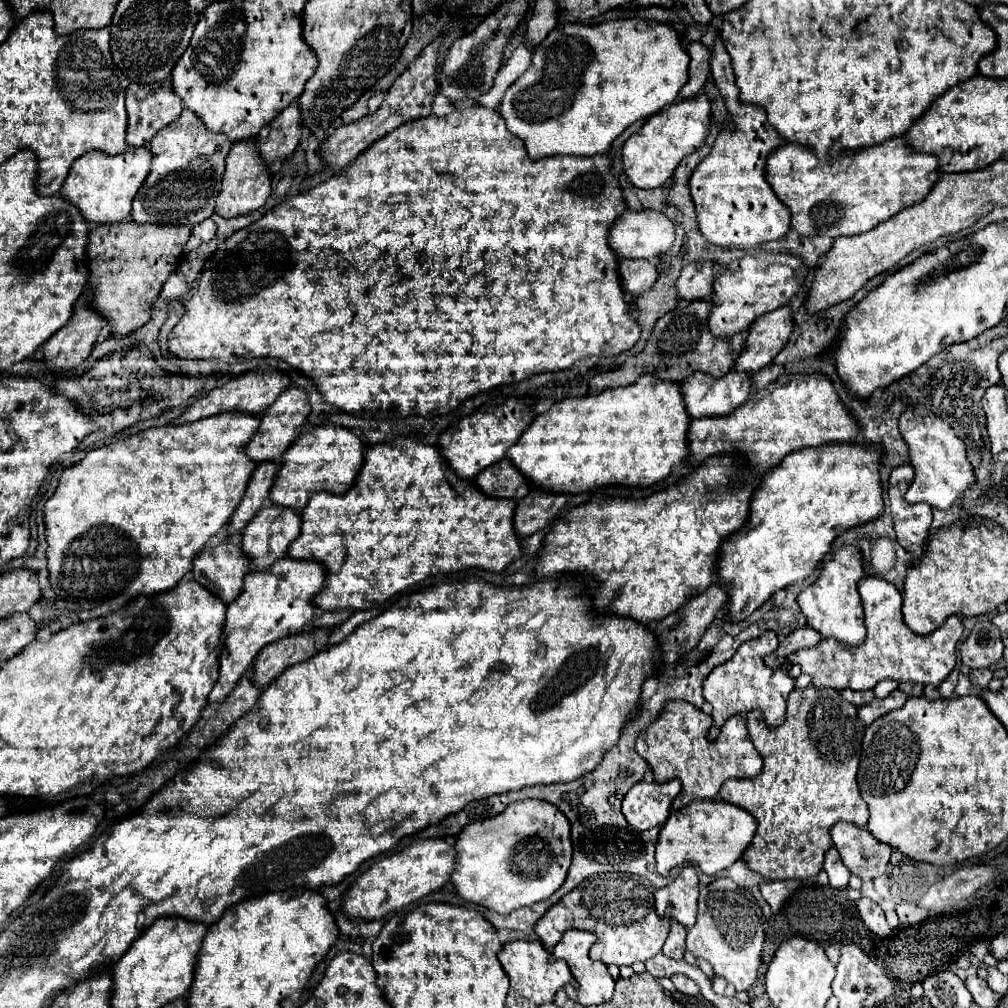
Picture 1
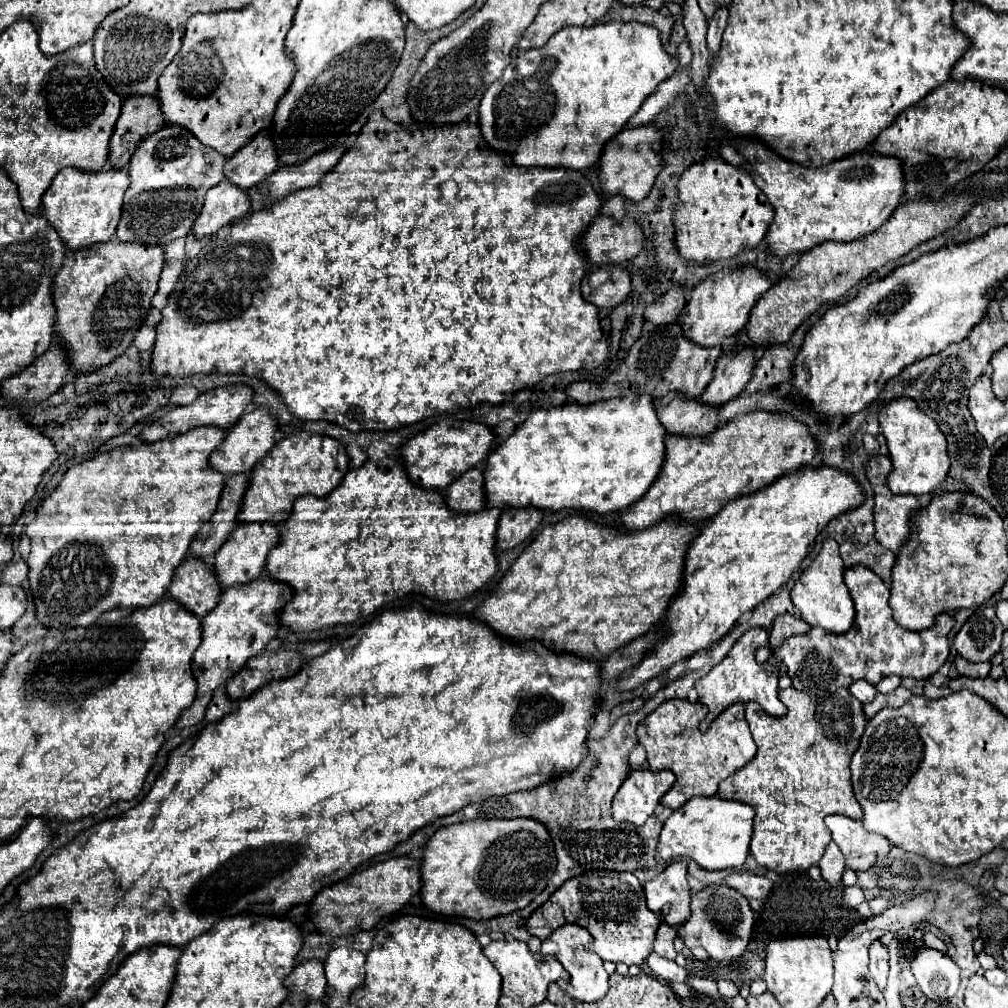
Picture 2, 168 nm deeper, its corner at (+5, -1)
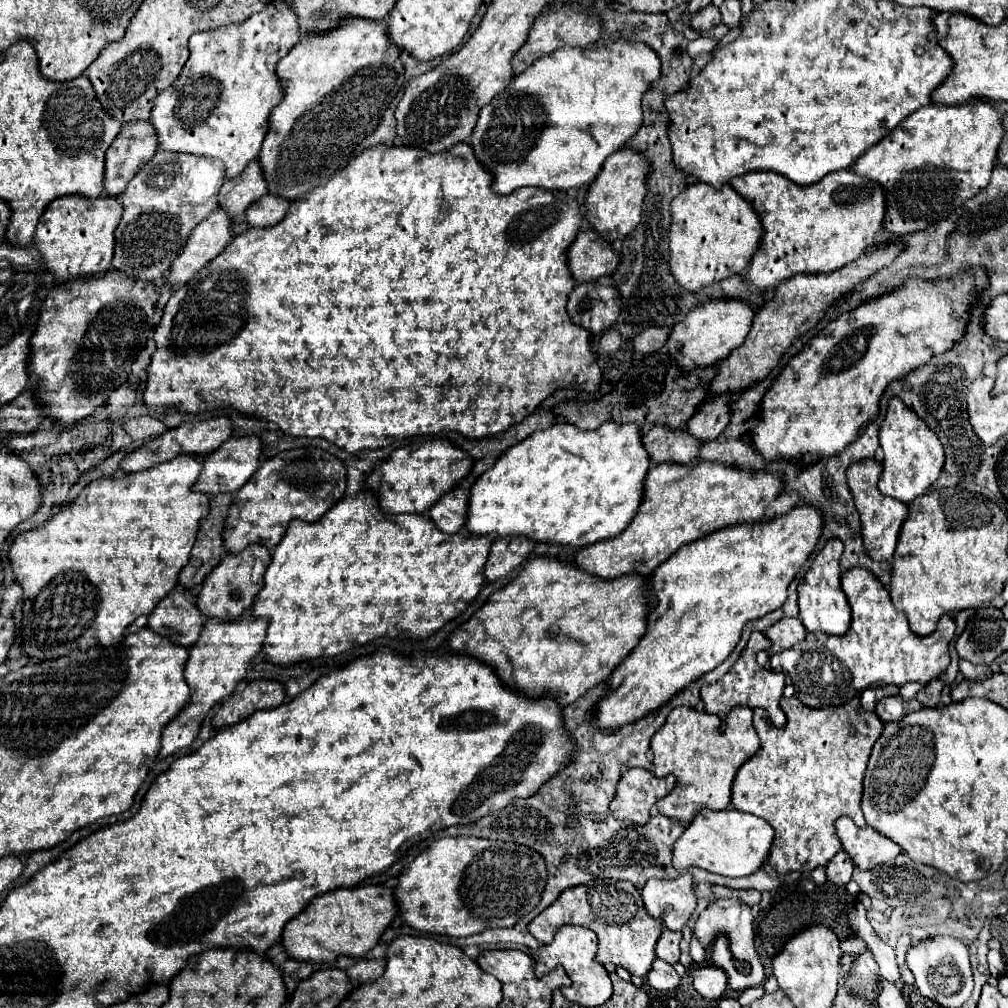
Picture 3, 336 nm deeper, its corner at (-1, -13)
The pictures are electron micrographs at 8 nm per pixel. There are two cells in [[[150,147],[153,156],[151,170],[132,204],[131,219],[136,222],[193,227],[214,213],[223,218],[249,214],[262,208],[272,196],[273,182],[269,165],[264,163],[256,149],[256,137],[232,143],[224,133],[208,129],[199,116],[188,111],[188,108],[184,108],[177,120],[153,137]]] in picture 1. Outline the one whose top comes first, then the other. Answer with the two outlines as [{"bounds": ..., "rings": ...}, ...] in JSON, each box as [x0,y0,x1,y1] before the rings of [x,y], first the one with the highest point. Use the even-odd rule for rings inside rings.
[{"bounds":[131,108,232,227],"rings":[[[184,108],[177,120],[165,126],[150,142],[152,166],[145,182],[139,187],[132,204],[131,219],[139,223],[172,224],[193,227],[216,213],[217,198],[221,192],[226,157],[232,140],[222,132],[213,132],[205,126],[195,112]]]},{"bounds":[216,137,273,218],"rings":[[[256,137],[236,140],[235,143],[232,143],[226,157],[225,173],[223,174],[221,192],[217,198],[216,213],[223,218],[233,218],[262,208],[272,196],[273,182],[271,178],[269,165],[264,163],[256,149]]]}]

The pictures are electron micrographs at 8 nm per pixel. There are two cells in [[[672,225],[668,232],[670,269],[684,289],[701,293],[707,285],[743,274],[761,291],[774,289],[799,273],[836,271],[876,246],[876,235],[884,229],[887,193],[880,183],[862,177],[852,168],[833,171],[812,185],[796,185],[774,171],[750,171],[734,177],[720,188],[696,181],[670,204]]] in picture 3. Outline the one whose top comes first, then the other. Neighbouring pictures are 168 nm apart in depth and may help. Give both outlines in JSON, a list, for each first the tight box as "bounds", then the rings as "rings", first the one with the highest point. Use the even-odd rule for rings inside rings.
[{"bounds":[729,168,887,291],"rings":[[[852,168],[833,171],[817,183],[806,186],[796,185],[774,171],[750,171],[732,178],[729,184],[752,204],[763,226],[758,250],[752,257],[749,269],[743,274],[749,284],[761,291],[774,289],[782,281],[799,273],[827,273],[856,261],[860,255],[876,246],[876,235],[884,229],[884,219],[887,217],[887,193],[884,187],[868,177],[857,175]]]},{"bounds":[668,181,763,293],"rings":[[[696,181],[670,204],[672,225],[668,232],[670,269],[684,289],[701,293],[707,285],[723,281],[749,269],[763,236],[760,216],[732,185],[720,188]]]}]

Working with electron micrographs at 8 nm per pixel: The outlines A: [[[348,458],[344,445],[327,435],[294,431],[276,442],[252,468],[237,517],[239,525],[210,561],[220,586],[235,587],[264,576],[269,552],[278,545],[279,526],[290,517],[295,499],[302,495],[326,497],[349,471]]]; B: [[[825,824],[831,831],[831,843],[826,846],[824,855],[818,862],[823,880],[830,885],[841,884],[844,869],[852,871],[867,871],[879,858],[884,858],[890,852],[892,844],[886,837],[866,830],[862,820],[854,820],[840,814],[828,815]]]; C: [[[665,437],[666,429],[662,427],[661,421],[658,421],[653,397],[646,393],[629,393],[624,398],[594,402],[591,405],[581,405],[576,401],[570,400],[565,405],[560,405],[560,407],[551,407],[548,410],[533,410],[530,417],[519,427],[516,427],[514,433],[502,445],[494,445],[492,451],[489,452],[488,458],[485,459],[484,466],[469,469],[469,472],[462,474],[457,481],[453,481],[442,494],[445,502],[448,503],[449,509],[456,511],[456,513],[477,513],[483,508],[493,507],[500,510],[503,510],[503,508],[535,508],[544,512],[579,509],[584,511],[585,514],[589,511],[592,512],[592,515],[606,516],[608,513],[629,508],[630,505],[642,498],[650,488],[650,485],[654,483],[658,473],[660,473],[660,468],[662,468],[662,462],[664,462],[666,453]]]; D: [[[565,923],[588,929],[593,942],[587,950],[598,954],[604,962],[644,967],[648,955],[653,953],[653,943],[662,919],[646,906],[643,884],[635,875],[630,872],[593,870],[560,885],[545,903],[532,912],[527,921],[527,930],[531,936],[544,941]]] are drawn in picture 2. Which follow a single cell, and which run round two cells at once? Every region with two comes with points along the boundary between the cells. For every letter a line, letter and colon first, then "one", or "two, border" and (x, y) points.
A: two, border (239, 522), (270, 521), (279, 525)
B: two, border (831, 842), (839, 848), (844, 857), (844, 865), (846, 867)
C: two, border (482, 467), (483, 493), (486, 507)
D: one

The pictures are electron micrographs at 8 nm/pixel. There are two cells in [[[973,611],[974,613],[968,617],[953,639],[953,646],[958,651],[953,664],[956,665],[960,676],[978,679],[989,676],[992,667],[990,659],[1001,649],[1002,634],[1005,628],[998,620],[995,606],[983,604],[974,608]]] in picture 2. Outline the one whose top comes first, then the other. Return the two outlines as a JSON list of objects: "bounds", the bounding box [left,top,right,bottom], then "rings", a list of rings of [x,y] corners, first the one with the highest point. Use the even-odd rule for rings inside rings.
[{"bounds":[953,604,1005,663],"rings":[[[983,604],[973,611],[956,633],[953,646],[959,655],[971,663],[991,661],[1001,649],[1005,628],[998,620],[995,606]]]},{"bounds":[954,655,992,679],"rings":[[[957,655],[954,660],[954,665],[958,669],[960,676],[969,677],[970,679],[985,678],[989,676],[992,665],[991,661],[984,661],[981,663],[971,663],[970,661],[964,659],[961,655]]]}]

